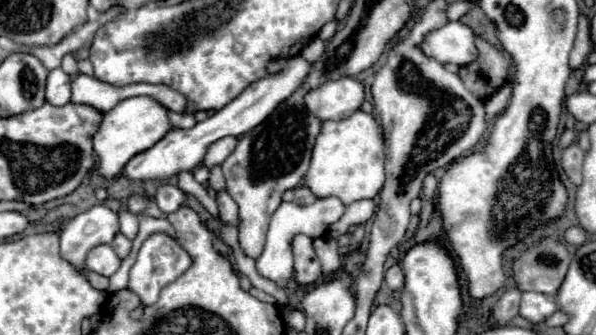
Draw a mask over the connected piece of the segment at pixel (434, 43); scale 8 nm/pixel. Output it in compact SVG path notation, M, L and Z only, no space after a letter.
M451 21L421 41L421 51L439 63L455 63L455 65L467 65L475 59L475 31L469 25L463 25L461 21Z

